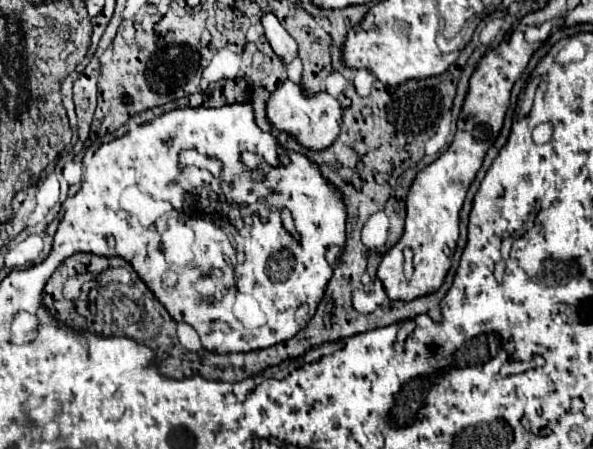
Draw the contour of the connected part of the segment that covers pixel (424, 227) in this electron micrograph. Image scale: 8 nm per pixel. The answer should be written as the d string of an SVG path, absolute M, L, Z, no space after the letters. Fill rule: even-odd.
M512 32L508 40L504 40L496 50L490 50L480 60L476 72L472 74L468 96L458 118L456 136L450 148L438 160L434 160L430 166L418 172L406 200L408 214L404 236L398 240L396 246L392 246L384 254L378 266L378 278L382 280L386 294L392 300L414 300L418 296L436 292L444 284L444 278L452 266L452 254L456 250L460 234L460 210L466 192L482 166L484 154L492 146L492 134L494 140L500 134L504 114L510 104L510 90L528 66L530 58L532 54L526 54L524 36L520 32ZM404 248L412 248L414 252L414 274L410 280L404 278Z

